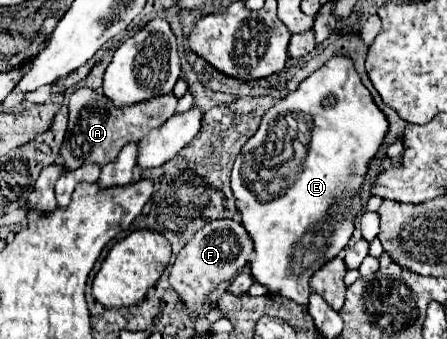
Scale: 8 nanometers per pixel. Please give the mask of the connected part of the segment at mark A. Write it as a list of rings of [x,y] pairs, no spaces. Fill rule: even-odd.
[[[77,89],[69,99],[69,127],[65,141],[61,145],[61,157],[65,171],[83,167],[85,163],[95,163],[99,167],[113,161],[127,143],[137,143],[151,129],[161,127],[175,111],[177,99],[173,95],[163,95],[163,99],[151,99],[147,103],[137,103],[123,111],[109,109],[107,97],[91,89]]]

